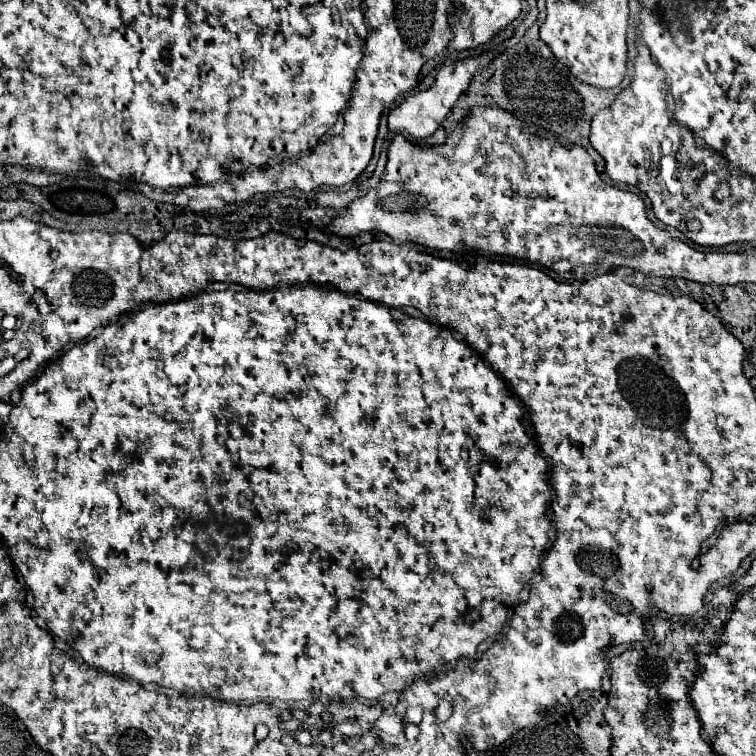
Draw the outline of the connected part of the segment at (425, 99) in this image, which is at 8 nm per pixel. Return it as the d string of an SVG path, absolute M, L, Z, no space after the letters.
M487 52L479 54L479 56L469 56L465 60L459 60L455 62L453 66L443 66L439 72L437 72L437 78L435 78L435 84L427 90L427 92L417 92L413 96L409 96L403 104L399 104L397 108L391 110L389 114L389 130L391 132L399 132L399 130L405 130L407 134L411 134L415 140L421 140L425 136L431 136L439 124L443 122L443 118L449 114L449 110L453 108L453 104L457 102L457 98L467 90L469 86L469 80L473 78L473 74L477 72L477 68L489 64L491 58L487 58Z

